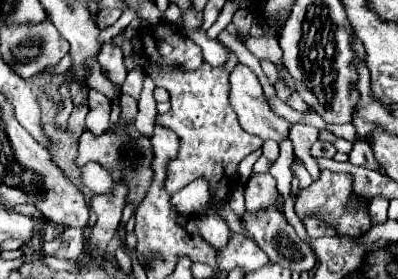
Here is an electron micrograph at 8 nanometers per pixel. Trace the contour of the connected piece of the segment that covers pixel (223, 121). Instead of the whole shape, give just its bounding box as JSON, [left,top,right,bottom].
[151,49,263,205]

